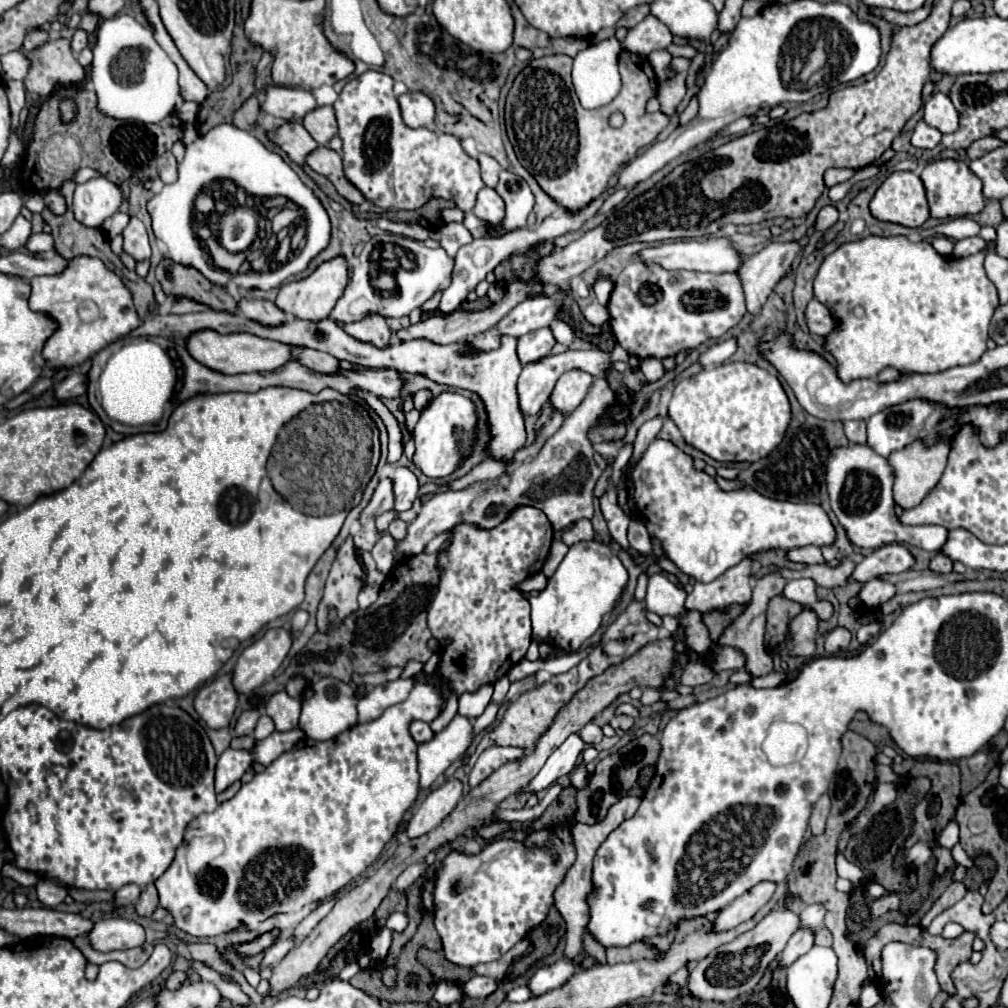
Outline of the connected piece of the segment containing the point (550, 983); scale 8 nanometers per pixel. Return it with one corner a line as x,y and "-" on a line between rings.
562,958
550,966
544,966
540,968
532,980
530,980
530,990
534,992
534,996
540,996
552,988
558,988
560,984
564,984
574,972
578,970
578,964
574,960
568,960
568,958

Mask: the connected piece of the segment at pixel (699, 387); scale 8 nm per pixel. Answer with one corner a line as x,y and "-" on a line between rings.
730,362
678,382
668,406
668,416
690,446
714,460
756,462
768,456
784,438
790,404
774,374
756,364

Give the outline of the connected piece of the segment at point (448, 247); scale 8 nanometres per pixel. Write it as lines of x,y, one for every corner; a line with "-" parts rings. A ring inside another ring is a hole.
444,224
440,230
440,246
446,250
450,258
456,256
458,248
472,242
472,234
464,228
464,224

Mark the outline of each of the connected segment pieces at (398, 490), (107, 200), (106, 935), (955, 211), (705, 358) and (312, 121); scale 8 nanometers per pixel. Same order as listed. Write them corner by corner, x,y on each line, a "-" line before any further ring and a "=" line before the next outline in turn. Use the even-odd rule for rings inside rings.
396,468
394,472
394,494
396,494
396,512
402,512
402,510
410,510
414,500
418,500
418,490
420,490
420,484
418,484
418,478
414,472
410,472
408,468
=
98,176
86,184
78,184
74,192
72,212
76,220
88,228
98,228
106,218
118,212
122,204
122,192
110,180
=
100,920
88,932
88,942
98,952
130,950
144,944
144,928
132,920
=
948,158
948,160
938,160
934,164
926,164
920,178
926,188
932,218
946,220
946,218
972,216
972,214
978,214
986,204
986,200
982,196
982,182
976,176
972,176
972,172
968,170
968,166
962,160
=
728,338
728,340
724,340
724,342
718,342
718,344
712,344
702,356
700,356
700,364
702,366
712,366
712,364
718,364
718,362
724,362
724,360
728,360
734,352
736,352
736,348
738,348
738,342
736,342
736,338
=
320,106
312,112
308,112
302,120
302,126
318,142
318,146
326,146
328,140
338,132
336,118
334,118
334,108
332,106

